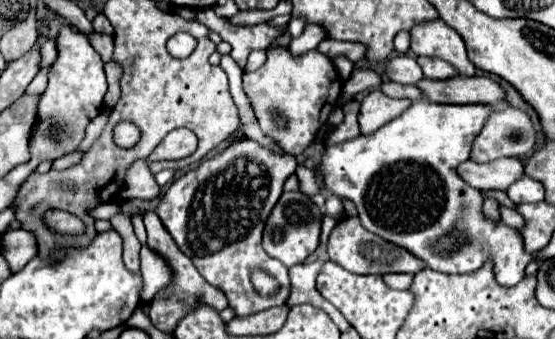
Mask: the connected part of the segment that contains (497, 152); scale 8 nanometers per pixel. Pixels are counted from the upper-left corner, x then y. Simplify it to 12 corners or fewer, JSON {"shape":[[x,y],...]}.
{"shape":[[515,107],[491,113],[471,159],[523,157],[531,119]]}

